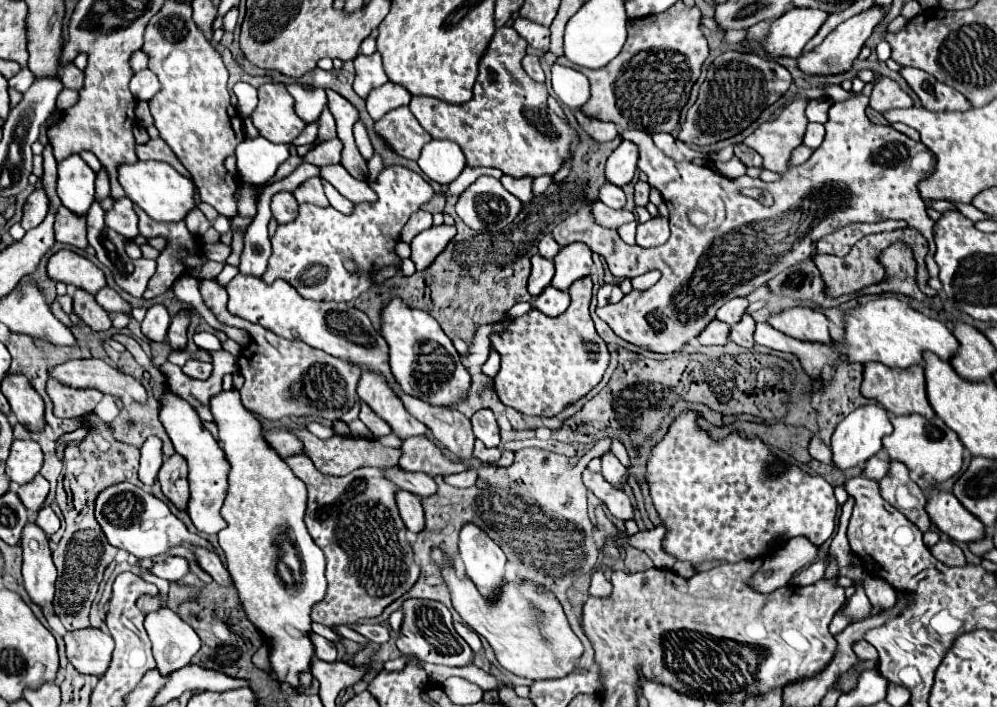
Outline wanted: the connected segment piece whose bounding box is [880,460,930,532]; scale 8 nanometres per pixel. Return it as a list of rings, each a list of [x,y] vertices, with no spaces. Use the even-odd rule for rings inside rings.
[[[890,460],[888,474],[880,480],[880,492],[882,496],[896,506],[906,518],[910,518],[916,526],[920,526],[920,532],[930,530],[930,518],[924,510],[926,496],[918,488],[916,482],[910,480],[908,468],[896,460]]]

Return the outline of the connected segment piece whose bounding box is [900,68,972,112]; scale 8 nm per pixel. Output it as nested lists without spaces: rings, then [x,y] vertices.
[[[902,68],[902,78],[910,84],[910,88],[918,94],[922,100],[922,106],[934,112],[944,110],[960,110],[966,112],[972,108],[972,104],[954,88],[938,82],[928,72],[922,72],[918,68]]]

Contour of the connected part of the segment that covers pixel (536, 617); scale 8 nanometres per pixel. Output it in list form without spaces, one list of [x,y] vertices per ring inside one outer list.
[[[438,548],[432,550],[432,558],[444,568],[442,576],[450,586],[452,606],[462,616],[464,624],[488,640],[502,668],[528,680],[556,680],[576,670],[576,662],[582,656],[584,646],[570,630],[566,614],[552,592],[536,588],[528,582],[518,586],[506,584],[500,604],[492,608],[492,604],[484,604],[484,598],[476,592],[476,588],[472,588],[468,578],[458,578],[458,574],[444,564],[444,556]]]

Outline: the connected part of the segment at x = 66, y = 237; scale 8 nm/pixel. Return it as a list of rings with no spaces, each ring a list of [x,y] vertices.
[[[64,206],[56,210],[56,222],[54,222],[54,234],[56,242],[70,244],[78,250],[86,250],[86,224],[84,220],[76,220]]]

